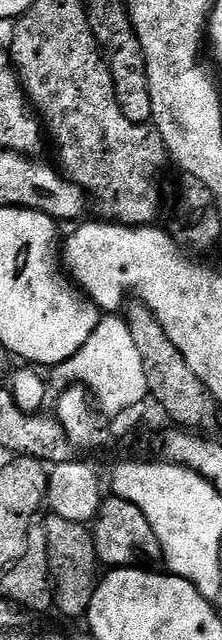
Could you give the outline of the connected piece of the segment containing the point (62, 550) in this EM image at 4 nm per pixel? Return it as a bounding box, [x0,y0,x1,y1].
[44,514,100,619]

